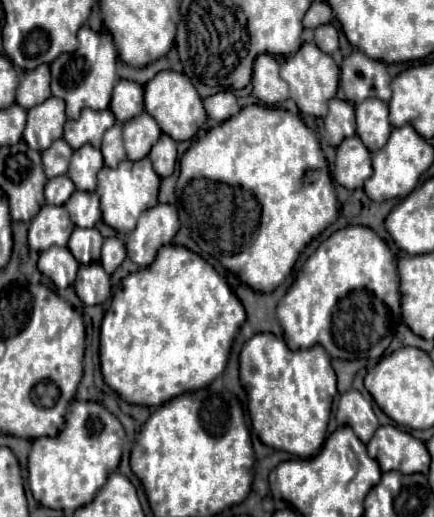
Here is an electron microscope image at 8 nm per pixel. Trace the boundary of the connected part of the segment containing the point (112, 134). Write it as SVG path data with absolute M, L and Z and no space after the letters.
M114 125L106 131L104 141L102 141L102 155L104 155L104 165L106 167L116 167L122 159L126 159L120 125Z

